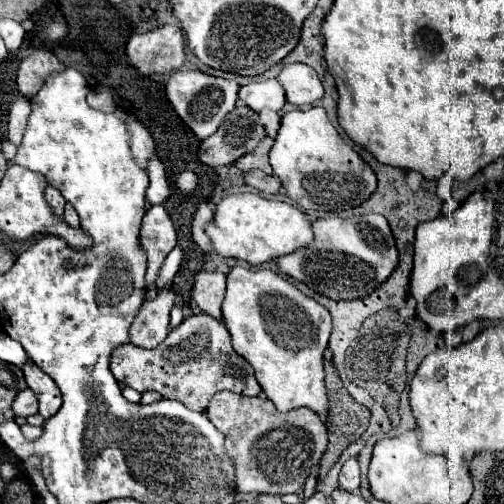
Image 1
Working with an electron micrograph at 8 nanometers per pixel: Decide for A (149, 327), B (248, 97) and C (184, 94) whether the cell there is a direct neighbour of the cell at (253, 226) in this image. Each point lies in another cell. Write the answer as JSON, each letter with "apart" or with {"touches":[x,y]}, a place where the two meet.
{"A":"apart","B":"apart","C":"apart"}

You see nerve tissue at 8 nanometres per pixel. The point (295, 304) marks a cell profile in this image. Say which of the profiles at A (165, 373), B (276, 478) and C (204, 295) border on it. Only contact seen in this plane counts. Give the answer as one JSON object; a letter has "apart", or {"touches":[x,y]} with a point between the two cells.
{"A":{"touches":[241,355]},"B":{"touches":[294,409]},"C":{"touches":[224,296]}}

